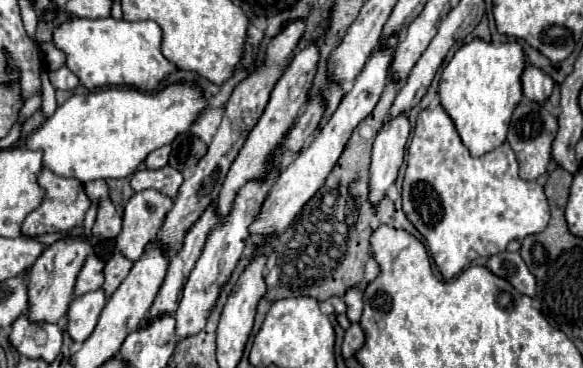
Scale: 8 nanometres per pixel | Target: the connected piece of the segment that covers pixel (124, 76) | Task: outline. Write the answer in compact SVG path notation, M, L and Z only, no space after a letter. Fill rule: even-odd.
M69 18L55 26L53 44L65 52L65 66L71 68L81 84L89 90L101 86L135 86L139 90L153 90L159 82L175 70L175 66L161 54L161 28L153 20L115 20L107 18Z

